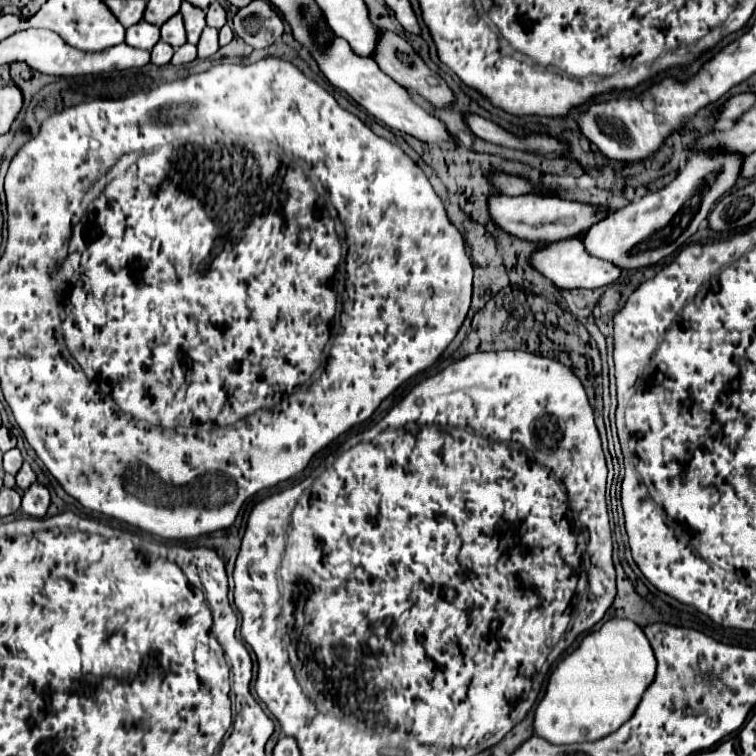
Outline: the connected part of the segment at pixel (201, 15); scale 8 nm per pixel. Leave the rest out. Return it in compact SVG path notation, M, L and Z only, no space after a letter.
M183 1L181 3L181 15L185 19L187 43L197 43L201 37L201 31L205 29L205 11L191 5L189 1Z

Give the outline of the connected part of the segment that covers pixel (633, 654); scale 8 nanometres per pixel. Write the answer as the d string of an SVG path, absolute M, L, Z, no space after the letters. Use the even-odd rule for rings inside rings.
M609 619L601 629L585 635L579 647L567 653L551 671L545 695L535 709L533 717L535 735L557 745L567 745L579 741L597 741L607 733L617 731L635 713L645 689L655 677L655 665L657 661L653 649L647 637L643 635L641 627L629 619Z

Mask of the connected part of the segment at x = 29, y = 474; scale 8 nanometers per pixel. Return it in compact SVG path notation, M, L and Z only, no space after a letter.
M23 463L23 467L21 467L19 473L17 473L17 487L19 487L19 489L27 489L33 481L35 481L33 469L29 467L29 463Z

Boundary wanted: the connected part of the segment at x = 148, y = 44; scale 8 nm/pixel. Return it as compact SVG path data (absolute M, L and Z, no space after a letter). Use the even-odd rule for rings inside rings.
M139 21L139 23L135 23L133 27L127 29L125 43L131 45L131 47L139 47L139 49L151 51L157 45L159 39L161 39L161 35L159 35L159 27L157 25L151 25L147 21Z

